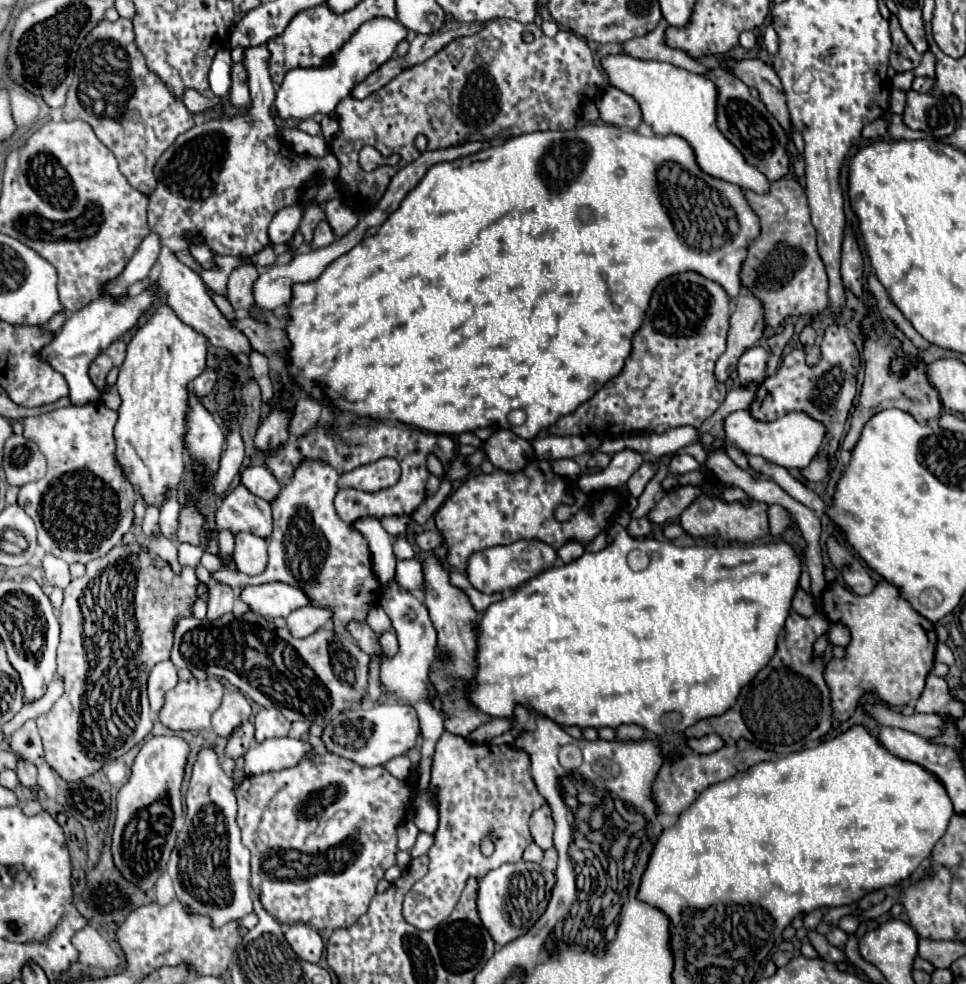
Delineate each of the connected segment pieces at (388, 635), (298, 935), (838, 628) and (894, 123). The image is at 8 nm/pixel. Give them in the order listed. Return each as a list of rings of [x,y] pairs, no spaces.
[[[392,630],[384,632],[380,638],[384,638],[384,654],[386,656],[394,656],[398,652],[398,640],[396,640],[396,634]]]
[[[292,924],[284,930],[284,934],[292,950],[302,960],[308,960],[312,964],[318,964],[322,960],[324,942],[322,942],[322,936],[314,928],[308,928],[306,924]]]
[[[834,624],[834,626],[830,628],[828,640],[830,640],[832,644],[836,644],[836,646],[848,646],[848,640],[850,640],[848,628],[844,628],[844,624]]]
[[[893,114],[890,119],[890,126],[886,132],[884,139],[905,139],[905,140],[918,140],[927,138],[928,134],[924,131],[913,131],[903,123],[901,114]]]

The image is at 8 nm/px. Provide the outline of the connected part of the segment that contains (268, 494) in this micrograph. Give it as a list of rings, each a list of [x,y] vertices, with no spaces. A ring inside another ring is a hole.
[[[248,466],[242,470],[240,474],[242,484],[256,496],[272,502],[278,496],[280,484],[276,482],[276,478],[272,476],[272,472],[268,468],[262,466]]]

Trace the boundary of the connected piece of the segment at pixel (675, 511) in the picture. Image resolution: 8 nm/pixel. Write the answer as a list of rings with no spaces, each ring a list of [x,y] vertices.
[[[680,486],[664,494],[664,498],[650,510],[648,520],[654,524],[668,524],[676,522],[680,518],[680,512],[692,504],[702,494],[702,488],[698,486]]]

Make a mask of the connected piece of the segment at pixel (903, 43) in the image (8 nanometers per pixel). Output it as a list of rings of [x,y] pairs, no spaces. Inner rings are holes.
[[[890,16],[890,30],[892,30],[892,52],[890,52],[890,66],[896,72],[908,72],[920,66],[922,54],[918,54],[910,40],[906,38],[904,30],[900,28],[898,16]]]

